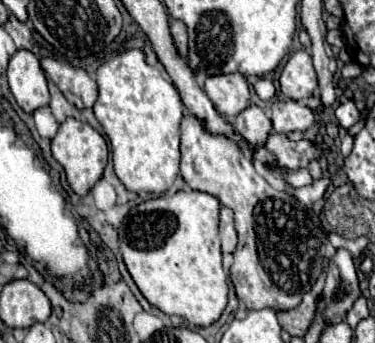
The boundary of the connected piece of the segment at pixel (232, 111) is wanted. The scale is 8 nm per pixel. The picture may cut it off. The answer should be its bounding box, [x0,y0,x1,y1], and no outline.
[205,73,251,119]

